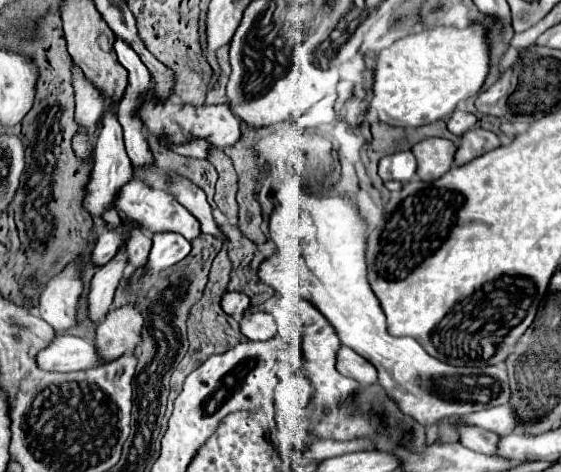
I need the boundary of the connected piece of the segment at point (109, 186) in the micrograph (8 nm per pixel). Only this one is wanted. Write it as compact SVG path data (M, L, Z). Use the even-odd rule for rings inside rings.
M109 102L109 110L103 118L103 128L101 128L101 134L99 134L99 140L97 140L97 146L95 146L95 166L93 166L93 174L91 174L91 182L89 182L89 196L85 198L85 206L87 210L91 212L93 220L95 220L95 226L103 226L99 214L103 214L103 210L111 204L113 206L113 200L117 196L117 190L129 182L133 178L133 170L131 170L131 162L129 162L129 156L125 154L125 144L121 142L121 124L117 120L117 102Z

